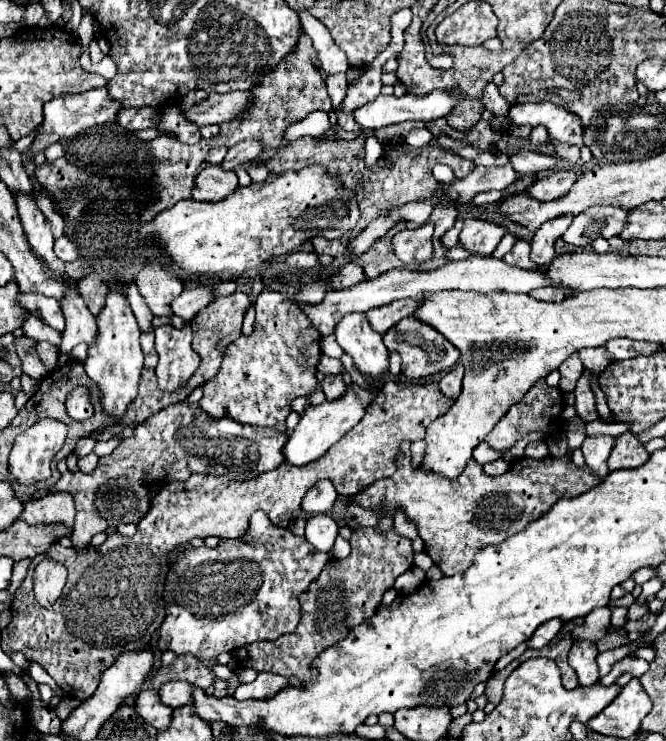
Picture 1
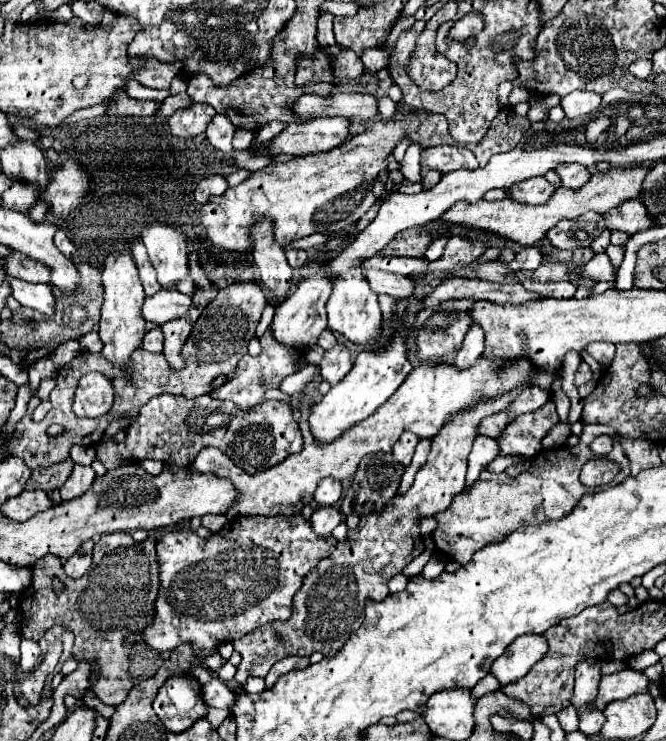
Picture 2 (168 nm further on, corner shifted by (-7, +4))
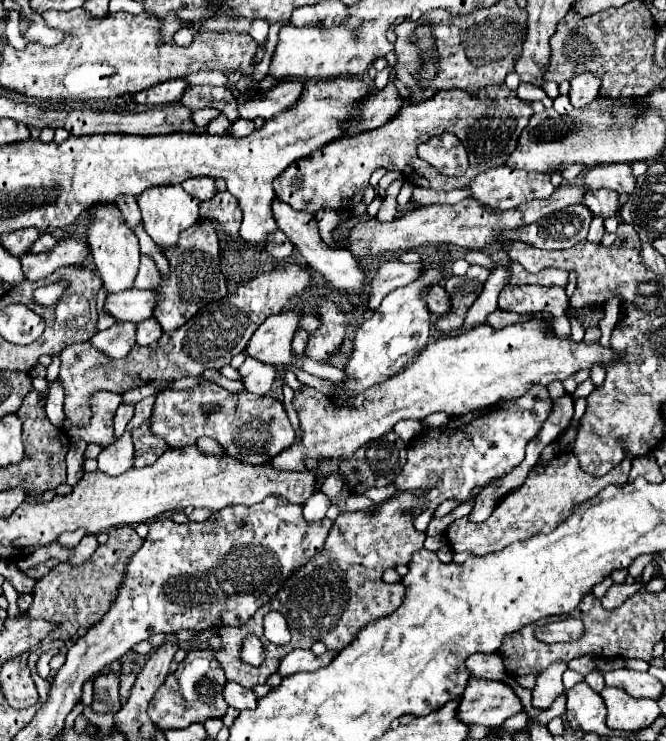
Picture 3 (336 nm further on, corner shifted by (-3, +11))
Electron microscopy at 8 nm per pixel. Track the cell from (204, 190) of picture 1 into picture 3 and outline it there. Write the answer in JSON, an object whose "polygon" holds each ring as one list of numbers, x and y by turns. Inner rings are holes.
{"polygon":[[192,177,192,179,186,179,182,183,184,191,190,193,192,197,198,197,200,201,206,201,206,199,212,199,216,195,216,187,214,187,214,179,210,177]]}

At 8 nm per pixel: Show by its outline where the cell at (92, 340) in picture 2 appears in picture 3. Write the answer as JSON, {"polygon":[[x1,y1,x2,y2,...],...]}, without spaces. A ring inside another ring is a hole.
{"polygon":[[116,322,110,328,98,331,90,343,113,359,125,357,136,344,136,324]]}

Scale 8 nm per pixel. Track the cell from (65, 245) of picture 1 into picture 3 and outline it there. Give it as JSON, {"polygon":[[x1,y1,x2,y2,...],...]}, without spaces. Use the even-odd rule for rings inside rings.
{"polygon":[[42,233,42,235,38,237,38,241,36,241,36,243,30,247,30,251,32,251,32,253,44,253,44,251,52,251,56,243,58,243,58,239,56,239,52,233]]}

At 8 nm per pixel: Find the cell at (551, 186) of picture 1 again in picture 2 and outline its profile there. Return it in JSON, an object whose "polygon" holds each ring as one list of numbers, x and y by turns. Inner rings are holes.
{"polygon":[[528,178,518,184,512,184,508,188,508,194,512,200,520,204,544,204,554,192,554,186,546,178]]}

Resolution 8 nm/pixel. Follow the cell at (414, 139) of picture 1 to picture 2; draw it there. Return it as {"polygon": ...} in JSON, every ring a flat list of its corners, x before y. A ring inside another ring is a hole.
{"polygon":[[410,144,400,166,400,171,405,179,410,180,412,183,420,182,422,178,420,174,421,151,422,148,419,144]]}

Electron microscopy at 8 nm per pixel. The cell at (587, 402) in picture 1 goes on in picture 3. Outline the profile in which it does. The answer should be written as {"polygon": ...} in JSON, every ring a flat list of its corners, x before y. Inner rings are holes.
{"polygon":[[572,451,560,453,552,461,546,461,540,473,536,471,536,467,532,467,524,485,514,489,514,493,504,495,484,523,472,523,468,515,460,517,446,527,444,537,454,553,468,551,474,555,486,555,492,551,500,551,514,541,524,541,538,533,550,533,552,529,556,529,560,521,564,521,570,515,570,511,578,503,592,499,610,483,626,483,630,465,630,459,624,459,620,465,616,465,616,469,612,469,606,475,606,479,594,479,580,469,576,455]]}

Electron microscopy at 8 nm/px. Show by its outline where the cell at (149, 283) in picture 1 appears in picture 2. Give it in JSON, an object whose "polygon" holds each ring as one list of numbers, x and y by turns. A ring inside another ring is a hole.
{"polygon":[[154,220,142,230,142,240,146,244,150,262,158,272,162,288,172,288,174,280,180,280,188,274,188,250,184,230]]}

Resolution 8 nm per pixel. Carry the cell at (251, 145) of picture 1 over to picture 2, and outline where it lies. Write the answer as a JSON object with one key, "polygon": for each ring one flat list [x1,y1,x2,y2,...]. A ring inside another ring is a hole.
{"polygon":[[324,118,290,122,284,132,270,140,270,154,318,154,342,146,350,138,350,118]]}

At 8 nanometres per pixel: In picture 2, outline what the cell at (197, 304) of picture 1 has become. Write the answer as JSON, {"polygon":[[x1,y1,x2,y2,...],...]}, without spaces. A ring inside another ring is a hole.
{"polygon":[[160,290,158,294,144,300,140,308,140,316,146,322,162,326,176,316,184,316,190,304,192,304,192,298,186,294,180,294,176,290]]}

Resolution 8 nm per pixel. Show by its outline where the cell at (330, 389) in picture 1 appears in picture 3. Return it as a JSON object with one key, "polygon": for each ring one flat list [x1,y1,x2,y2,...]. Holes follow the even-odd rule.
{"polygon":[[324,303,320,309,322,325,310,335,306,355,318,363,328,363,334,353,340,351,344,341,344,315,338,305]]}

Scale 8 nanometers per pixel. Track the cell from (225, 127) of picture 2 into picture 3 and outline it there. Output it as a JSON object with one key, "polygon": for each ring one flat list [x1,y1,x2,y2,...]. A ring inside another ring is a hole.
{"polygon":[[198,109,198,111,194,111,194,113,192,113,192,119,194,119,196,127,198,127,198,129,202,129,202,127,206,127,212,119,216,119,218,115,220,115,220,111,218,111,218,109]]}

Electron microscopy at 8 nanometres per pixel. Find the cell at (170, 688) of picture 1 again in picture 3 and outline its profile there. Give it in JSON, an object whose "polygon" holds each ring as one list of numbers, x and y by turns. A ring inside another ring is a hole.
{"polygon":[[226,681,226,685,224,685,224,699,228,699,230,707,242,711,242,709,254,709,258,697,250,689,240,687,238,683]]}

